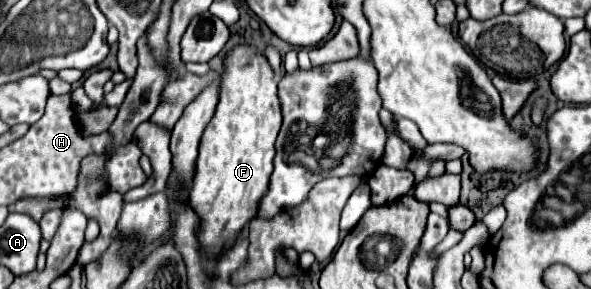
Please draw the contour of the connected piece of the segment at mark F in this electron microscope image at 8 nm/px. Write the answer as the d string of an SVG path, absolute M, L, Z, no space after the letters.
M248 43L232 47L224 57L224 73L220 75L220 99L216 113L208 127L204 129L200 141L200 155L196 161L196 175L190 189L192 209L202 219L202 245L208 257L216 255L226 243L230 243L238 231L256 215L256 205L262 195L268 191L268 179L272 173L274 159L274 141L282 125L280 101L276 95L276 73L270 67L268 59Z

